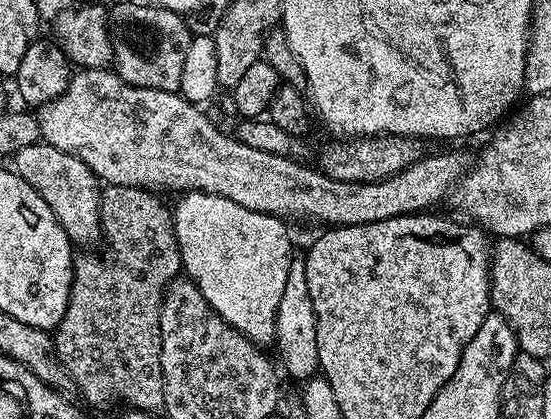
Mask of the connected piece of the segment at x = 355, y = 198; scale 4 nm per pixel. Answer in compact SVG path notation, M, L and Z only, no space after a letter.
M88 68L79 70L74 73L69 82L69 86L65 90L65 94L61 94L53 102L42 105L38 109L37 119L41 137L46 143L57 146L57 150L65 150L65 154L73 154L77 158L81 158L81 162L85 162L93 170L93 174L104 185L120 184L121 186L133 186L140 190L146 188L179 188L178 190L186 190L188 192L208 192L209 194L217 194L221 198L229 198L233 202L237 202L237 206L245 206L254 212L268 212L270 216L278 216L280 218L288 218L287 216L308 216L311 220L320 220L323 226L357 226L358 224L368 224L369 222L381 222L389 218L397 218L398 216L413 216L416 214L426 213L434 206L438 200L446 201L449 193L459 183L461 179L468 173L469 162L467 156L463 152L441 152L437 156L431 154L424 155L423 159L418 160L415 164L411 164L403 172L398 172L395 176L385 178L381 182L373 182L372 184L358 184L357 182L341 182L329 178L325 173L320 172L318 167L311 166L306 168L303 164L298 164L298 159L291 156L278 156L275 153L266 153L265 150L250 149L234 135L218 132L215 124L202 112L204 110L200 105L193 104L180 95L179 92L166 92L165 90L153 90L152 88L142 88L141 86L133 86L127 84L113 70L107 68Z

